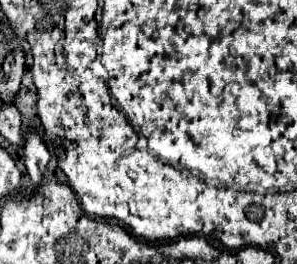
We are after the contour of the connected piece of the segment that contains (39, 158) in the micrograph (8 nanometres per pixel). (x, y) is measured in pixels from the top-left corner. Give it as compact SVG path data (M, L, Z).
M29 128L29 132L25 134L25 146L23 146L23 156L25 156L25 166L27 166L27 174L31 176L33 184L37 186L45 172L47 172L47 164L51 160L51 154L43 142L43 138Z

